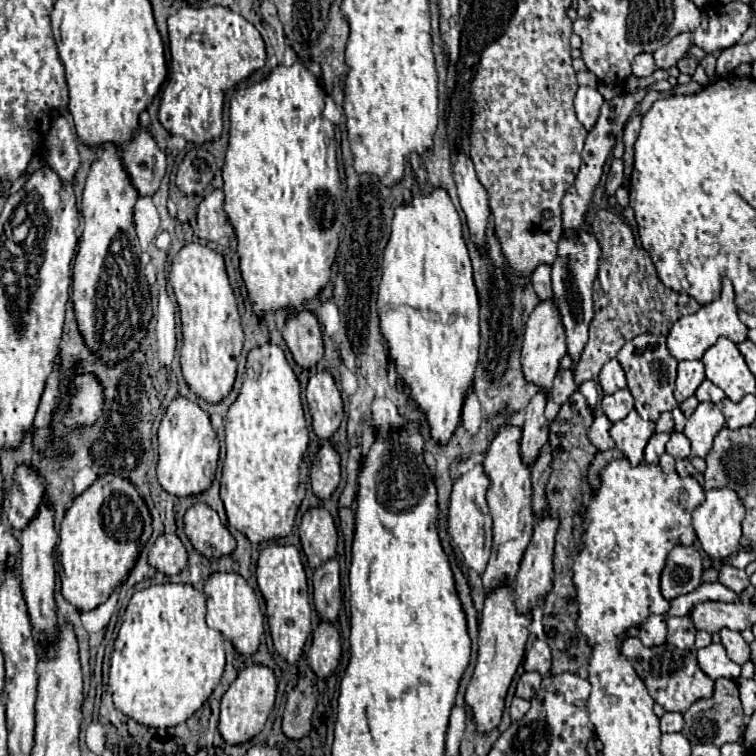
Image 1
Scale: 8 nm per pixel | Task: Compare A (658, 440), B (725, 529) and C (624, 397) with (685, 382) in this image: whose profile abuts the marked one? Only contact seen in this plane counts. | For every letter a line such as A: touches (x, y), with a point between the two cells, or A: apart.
A: apart
B: apart
C: apart

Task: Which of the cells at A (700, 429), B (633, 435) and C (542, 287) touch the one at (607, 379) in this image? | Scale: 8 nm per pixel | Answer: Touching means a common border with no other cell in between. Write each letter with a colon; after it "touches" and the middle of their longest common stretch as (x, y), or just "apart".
A: apart
B: apart
C: apart

